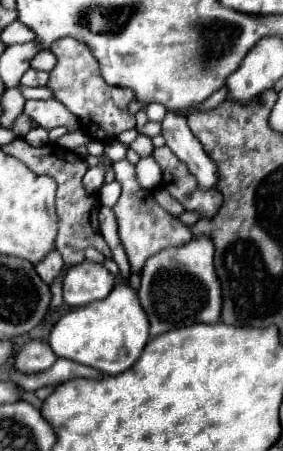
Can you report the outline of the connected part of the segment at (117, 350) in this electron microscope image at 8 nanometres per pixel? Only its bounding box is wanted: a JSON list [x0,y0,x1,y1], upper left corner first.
[48,283,148,375]

